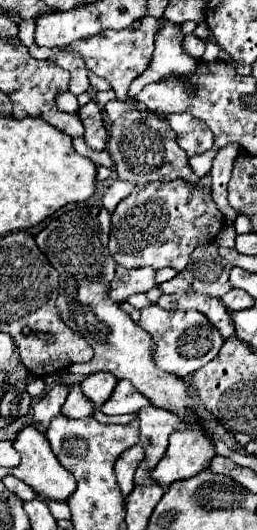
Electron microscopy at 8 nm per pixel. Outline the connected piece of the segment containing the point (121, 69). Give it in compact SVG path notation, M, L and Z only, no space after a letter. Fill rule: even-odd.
M141 18L137 20L133 26L129 26L127 30L107 30L95 38L89 38L89 40L77 40L73 42L71 46L65 46L63 50L65 52L75 52L83 58L85 66L95 72L97 76L103 76L111 88L115 90L117 98L123 100L123 102L129 102L133 106L137 106L137 110L143 110L143 112L149 112L145 108L145 104L137 102L135 98L129 98L127 96L127 90L129 90L129 84L139 76L143 74L143 70L149 66L151 62L151 56L153 56L153 40L155 40L155 34L159 30L159 20L157 18Z

